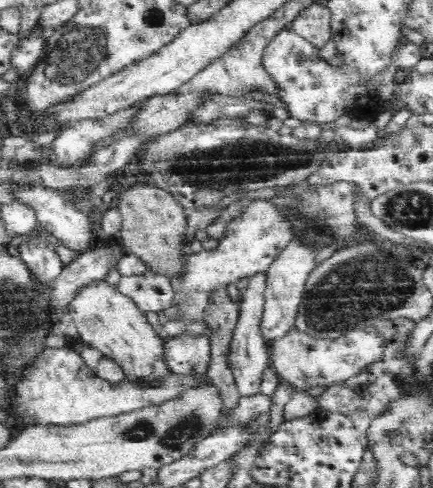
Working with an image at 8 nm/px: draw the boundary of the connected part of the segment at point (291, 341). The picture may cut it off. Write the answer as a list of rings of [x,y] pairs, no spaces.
[[[294,326],[282,339],[270,342],[272,345],[272,368],[280,381],[290,383],[295,390],[305,391],[314,387],[329,387],[342,383],[360,374],[369,364],[379,362],[386,352],[384,337],[375,332],[348,330],[346,335],[330,339],[314,338]]]

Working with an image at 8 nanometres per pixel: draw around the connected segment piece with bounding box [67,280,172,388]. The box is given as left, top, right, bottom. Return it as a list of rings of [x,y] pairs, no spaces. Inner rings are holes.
[[[94,281],[85,286],[67,306],[82,342],[87,347],[94,348],[107,359],[119,364],[123,369],[125,379],[131,384],[141,386],[150,384],[161,387],[172,376],[169,364],[166,363],[166,342],[146,320],[146,311],[142,311],[135,302],[124,296],[117,287],[104,281]]]

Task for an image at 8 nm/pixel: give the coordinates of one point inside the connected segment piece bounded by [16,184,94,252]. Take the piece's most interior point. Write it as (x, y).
(73, 229)

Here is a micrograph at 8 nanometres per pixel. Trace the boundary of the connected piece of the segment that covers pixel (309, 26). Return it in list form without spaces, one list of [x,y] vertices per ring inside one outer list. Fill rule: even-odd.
[[[312,3],[291,22],[292,29],[320,49],[330,40],[330,11],[326,5]]]

